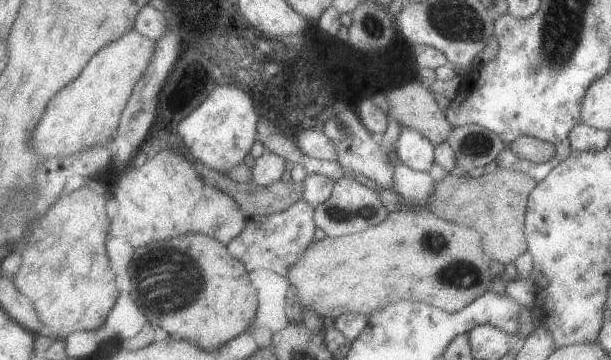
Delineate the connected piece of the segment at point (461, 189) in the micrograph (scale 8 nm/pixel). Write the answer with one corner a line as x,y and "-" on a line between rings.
498,167
476,179
452,174
435,181
424,211
433,213
443,221
475,229
481,236
481,247
487,261
497,261
503,265
514,263
517,257
528,251
525,237
526,208
529,193
538,182
523,173

